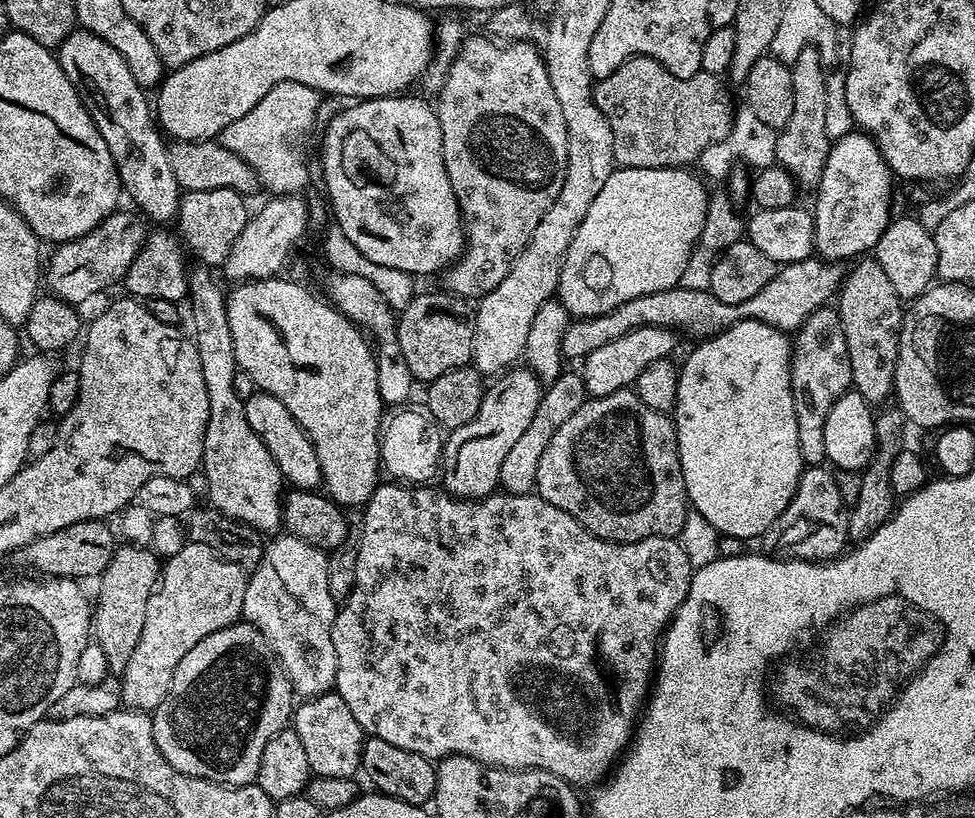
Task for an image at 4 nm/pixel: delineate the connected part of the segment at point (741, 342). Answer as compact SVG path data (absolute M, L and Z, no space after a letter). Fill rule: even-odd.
M739 320L737 324L731 324L724 332L717 336L710 336L699 341L700 344L688 357L684 364L679 365L680 377L678 378L678 390L676 391L676 406L674 409L674 423L676 437L678 438L678 454L682 466L682 478L688 491L689 505L706 521L716 528L718 533L726 536L737 536L738 539L748 542L751 536L760 536L764 531L771 529L777 518L790 506L790 502L796 493L796 487L800 481L800 474L806 465L800 456L798 446L798 422L794 418L794 398L792 397L792 383L790 382L790 370L792 359L792 345L789 337L778 328L772 328L761 320Z

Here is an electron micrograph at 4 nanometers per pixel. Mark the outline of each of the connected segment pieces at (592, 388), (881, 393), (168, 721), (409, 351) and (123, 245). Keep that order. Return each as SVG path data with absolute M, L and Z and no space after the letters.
M639 328L630 330L630 334L622 334L622 338L614 338L614 342L606 342L606 346L594 350L582 361L582 375L588 396L609 396L623 388L632 388L638 374L642 374L650 362L667 360L673 355L676 339L677 333L671 328Z
M860 258L852 266L847 269L838 293L838 311L850 354L852 388L868 404L884 406L894 396L900 329L904 327L906 308L876 259Z
M237 622L210 634L210 638L202 638L202 642L198 642L182 662L178 662L166 698L151 713L154 742L162 758L166 758L174 770L190 778L228 784L231 788L251 784L258 774L266 742L289 727L294 715L292 700L294 693L290 678L264 635L252 624Z
M447 290L416 294L410 304L398 312L398 343L416 382L442 378L446 370L472 364L472 339L476 322L469 301Z
M117 210L82 238L63 241L57 247L60 249L53 254L52 261L46 264L47 291L59 300L77 306L90 294L111 289L115 280L116 283L123 281L140 247L146 242L145 221L135 211L132 212Z

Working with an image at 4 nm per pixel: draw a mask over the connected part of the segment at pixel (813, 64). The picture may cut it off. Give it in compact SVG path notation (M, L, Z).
M809 46L796 55L790 67L790 82L794 86L794 111L790 114L790 122L779 129L776 137L776 163L796 179L797 189L815 190L820 184L822 170L833 145L826 130L826 65L820 59L819 51Z

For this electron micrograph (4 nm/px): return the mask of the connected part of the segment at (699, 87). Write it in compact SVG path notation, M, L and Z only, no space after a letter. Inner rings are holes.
M631 56L614 74L596 80L592 97L602 110L610 130L614 134L614 158L621 168L688 168L700 159L702 150L730 134L734 103L726 89L720 85L719 75L695 72L690 78L678 78L670 74L663 64L649 56Z

